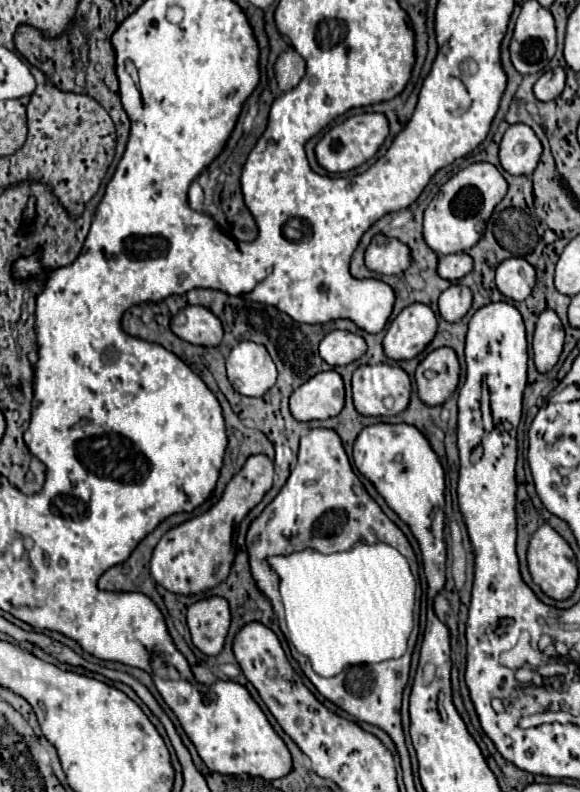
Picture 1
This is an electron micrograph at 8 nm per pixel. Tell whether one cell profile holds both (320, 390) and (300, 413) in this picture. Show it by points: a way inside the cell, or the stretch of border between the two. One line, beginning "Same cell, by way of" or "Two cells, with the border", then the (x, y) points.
Same cell, by way of (317, 403)

